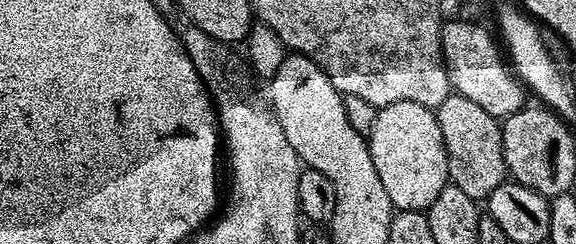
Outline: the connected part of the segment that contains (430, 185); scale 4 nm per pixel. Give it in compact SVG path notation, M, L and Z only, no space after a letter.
M395 102L386 108L378 108L375 126L368 137L371 162L375 162L375 174L383 181L383 190L391 198L394 209L399 212L425 212L435 198L450 183L447 170L447 150L443 146L443 130L439 130L437 113L432 108L419 106L419 102Z

